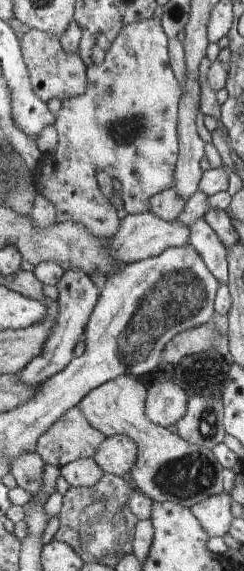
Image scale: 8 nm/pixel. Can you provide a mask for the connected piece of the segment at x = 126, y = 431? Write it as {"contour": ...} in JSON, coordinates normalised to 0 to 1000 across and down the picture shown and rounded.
{"contour":[[[504,657],[377,683],[324,706],[361,741],[426,760],[500,760],[566,781],[566,806],[537,823],[557,856],[627,879],[713,879],[779,891],[910,865],[918,820],[869,790],[791,781],[680,748],[619,739],[598,725],[602,681],[549,660]]]}

